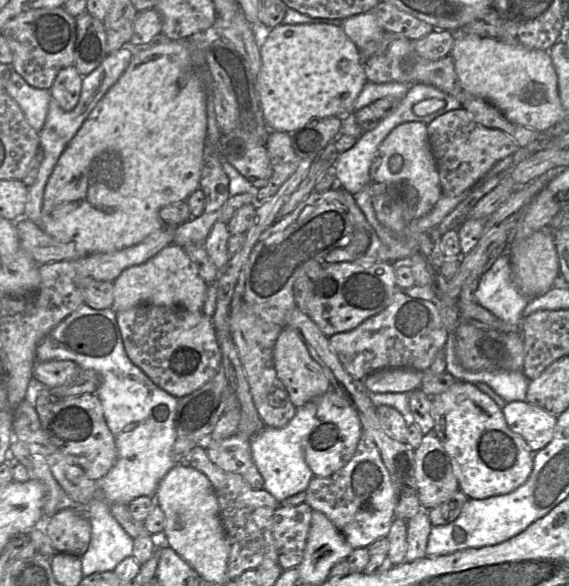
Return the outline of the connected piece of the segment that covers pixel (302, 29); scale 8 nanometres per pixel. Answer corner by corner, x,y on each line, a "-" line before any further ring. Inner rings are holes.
281,23
260,46
260,56
256,92
271,131
289,134
315,119
348,115
367,82
359,49
335,25

